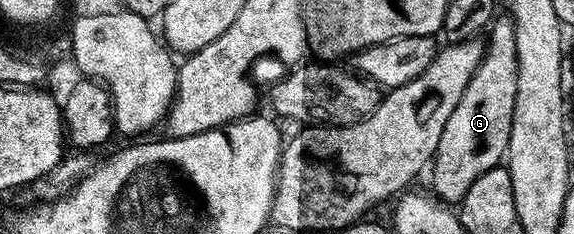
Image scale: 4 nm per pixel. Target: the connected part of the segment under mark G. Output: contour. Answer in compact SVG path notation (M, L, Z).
M496 17L485 38L481 64L461 100L457 100L457 108L453 108L453 116L449 116L445 123L445 132L441 132L441 144L437 144L429 175L430 189L439 201L448 204L462 202L477 176L504 161L513 128L513 104L517 104L518 71L515 24L510 17Z

